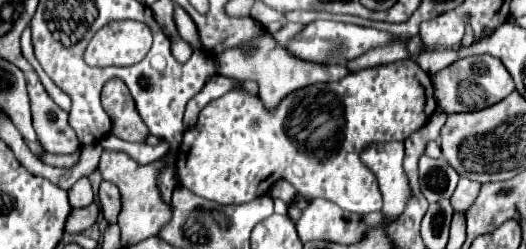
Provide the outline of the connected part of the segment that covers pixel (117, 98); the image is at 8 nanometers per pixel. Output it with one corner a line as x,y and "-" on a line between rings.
115,78
103,86
101,104
109,114
109,118
113,120
113,126
111,126
113,136
127,142
137,142
137,144
147,142
149,128
141,122
141,116
137,114
133,98
121,80

